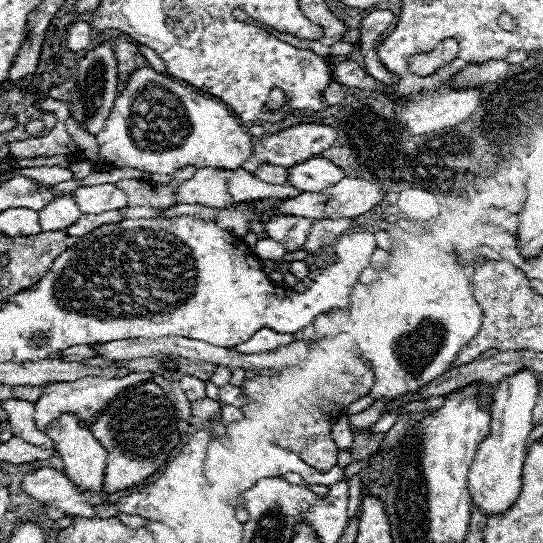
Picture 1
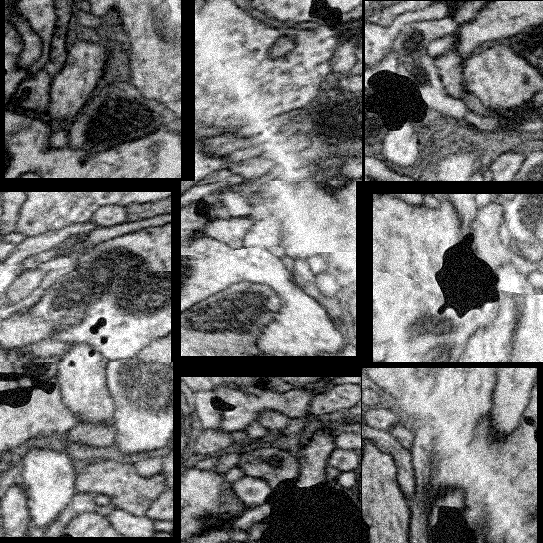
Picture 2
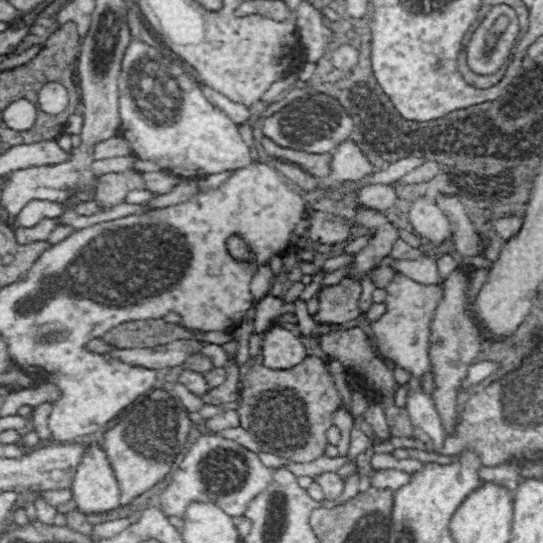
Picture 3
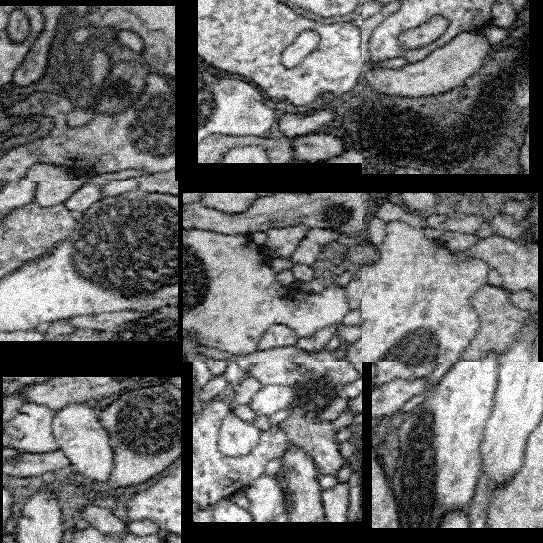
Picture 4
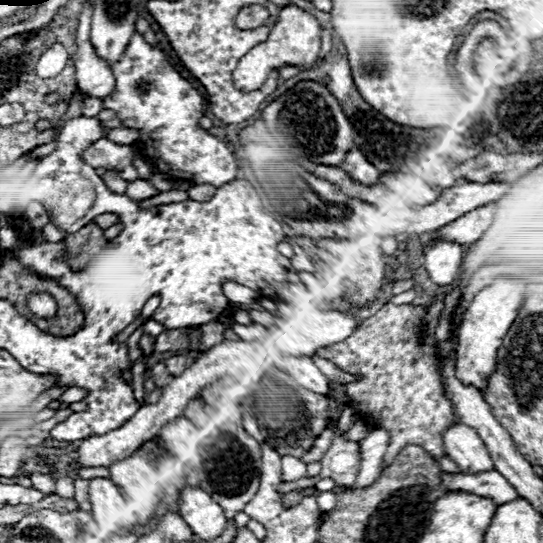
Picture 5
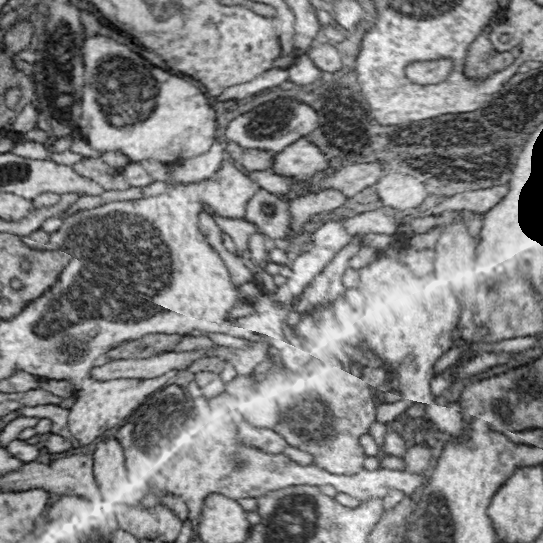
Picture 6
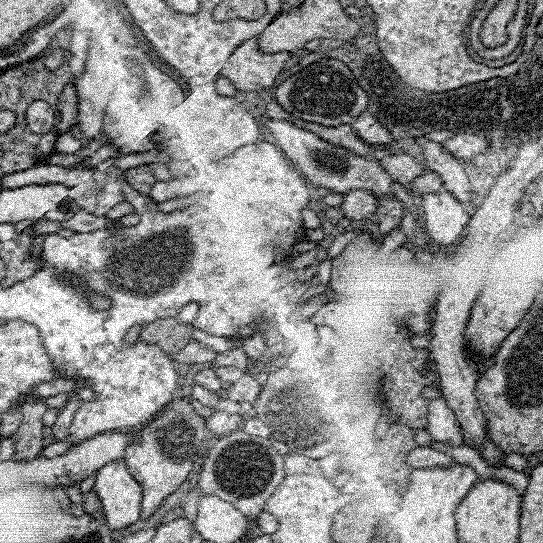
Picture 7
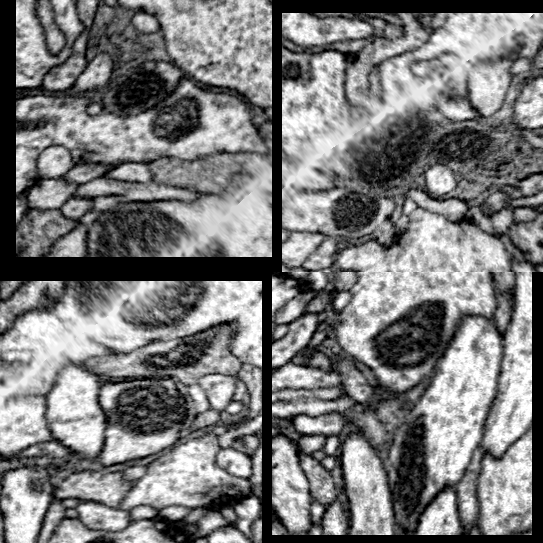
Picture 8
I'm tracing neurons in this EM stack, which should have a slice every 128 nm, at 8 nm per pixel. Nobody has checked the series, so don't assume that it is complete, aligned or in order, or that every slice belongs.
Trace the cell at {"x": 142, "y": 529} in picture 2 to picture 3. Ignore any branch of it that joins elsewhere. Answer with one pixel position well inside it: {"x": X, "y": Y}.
{"x": 52, "y": 468}

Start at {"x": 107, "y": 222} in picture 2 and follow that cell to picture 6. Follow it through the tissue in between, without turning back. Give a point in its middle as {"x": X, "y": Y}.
{"x": 10, "y": 173}

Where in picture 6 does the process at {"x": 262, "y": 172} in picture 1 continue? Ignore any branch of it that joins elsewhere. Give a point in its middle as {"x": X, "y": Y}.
{"x": 253, "y": 160}

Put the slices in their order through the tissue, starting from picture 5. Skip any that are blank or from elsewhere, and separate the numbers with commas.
5, 7, 3, 6, 1, 4, 8, 2

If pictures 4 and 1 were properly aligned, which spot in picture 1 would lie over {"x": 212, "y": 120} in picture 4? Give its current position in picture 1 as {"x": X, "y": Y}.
{"x": 189, "y": 147}

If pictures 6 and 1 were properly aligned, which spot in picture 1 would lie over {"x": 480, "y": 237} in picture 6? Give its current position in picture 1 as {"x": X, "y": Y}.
{"x": 506, "y": 254}

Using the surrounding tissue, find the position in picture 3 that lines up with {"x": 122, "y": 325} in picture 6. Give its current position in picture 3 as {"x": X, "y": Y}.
{"x": 103, "y": 313}

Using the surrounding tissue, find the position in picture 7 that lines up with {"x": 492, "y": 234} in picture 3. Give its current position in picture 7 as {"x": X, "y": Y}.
{"x": 501, "y": 212}

